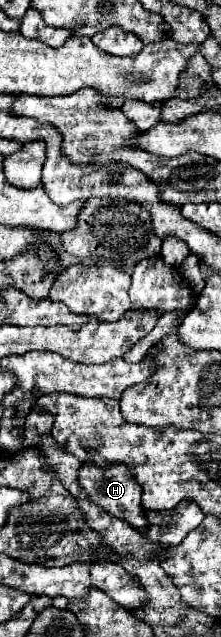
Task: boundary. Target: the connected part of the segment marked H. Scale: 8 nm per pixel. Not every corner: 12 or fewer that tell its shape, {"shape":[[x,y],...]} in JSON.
{"shape":[[81,464],[79,486],[105,512],[147,526],[127,464]]}

